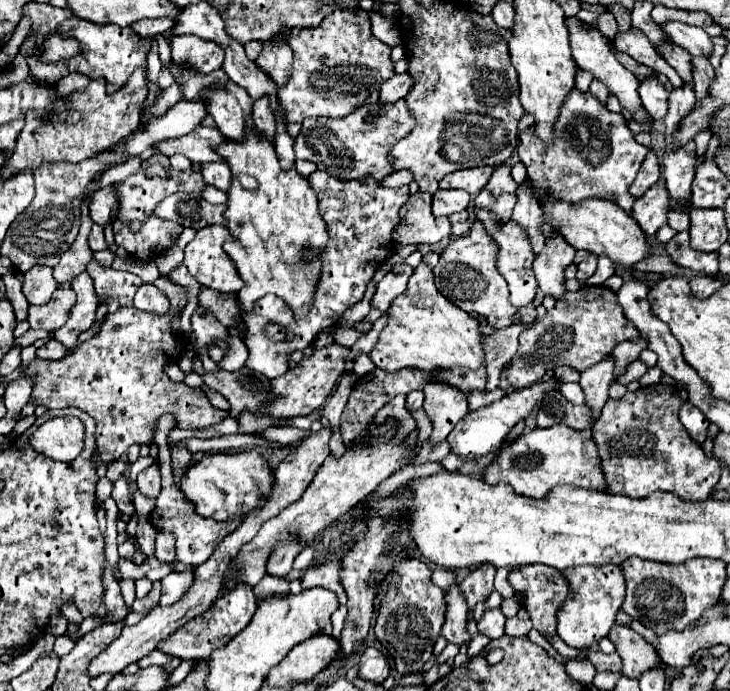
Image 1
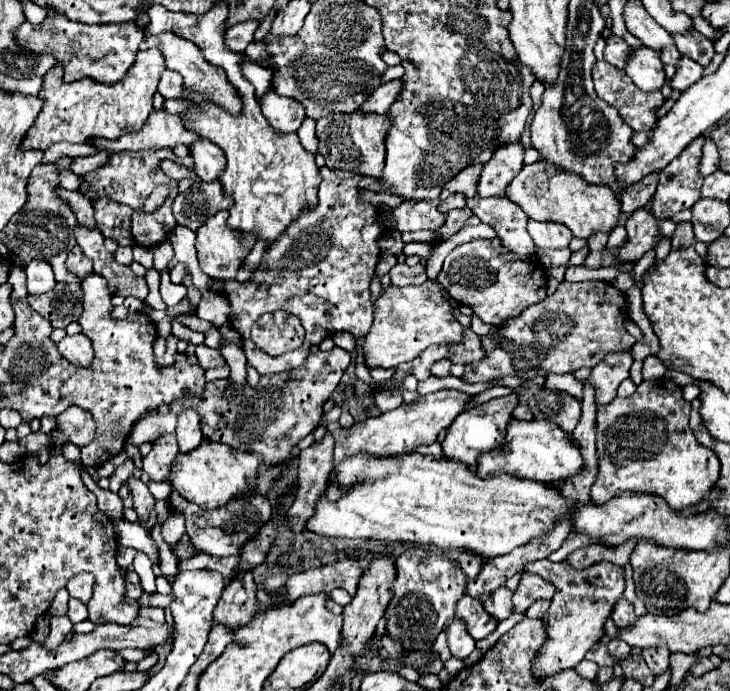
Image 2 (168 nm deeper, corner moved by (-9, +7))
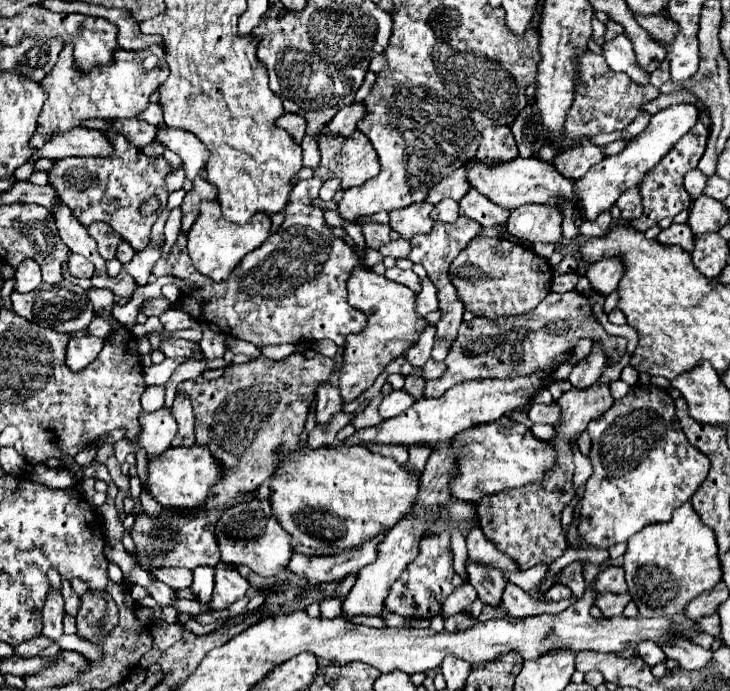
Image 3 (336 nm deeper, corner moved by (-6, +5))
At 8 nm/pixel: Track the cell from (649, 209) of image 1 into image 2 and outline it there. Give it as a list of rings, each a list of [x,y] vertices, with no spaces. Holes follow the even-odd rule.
[[[648,208],[636,210],[634,214],[628,216],[626,230],[628,230],[628,240],[626,244],[618,250],[618,258],[614,266],[620,266],[624,262],[638,262],[650,248],[656,244],[656,236],[672,236],[676,224],[672,220],[662,220],[658,222]]]

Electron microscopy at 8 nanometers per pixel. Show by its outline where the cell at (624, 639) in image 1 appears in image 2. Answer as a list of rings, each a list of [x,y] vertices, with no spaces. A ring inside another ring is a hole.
[[[622,596],[622,598],[614,604],[614,610],[612,610],[610,618],[616,622],[618,628],[622,628],[622,626],[630,626],[630,622],[634,622],[636,614],[634,614],[632,604]]]

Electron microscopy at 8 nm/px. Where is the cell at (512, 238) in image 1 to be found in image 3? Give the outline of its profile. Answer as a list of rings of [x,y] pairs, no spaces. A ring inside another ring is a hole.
[[[471,188],[463,196],[463,200],[459,200],[459,206],[461,206],[463,216],[469,216],[471,220],[479,222],[483,228],[507,224],[509,212],[505,208],[499,208],[497,204],[491,204],[491,200],[487,200],[487,196],[475,192],[475,188]]]

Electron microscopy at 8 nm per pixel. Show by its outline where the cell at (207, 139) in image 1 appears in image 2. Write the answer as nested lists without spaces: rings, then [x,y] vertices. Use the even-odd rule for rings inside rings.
[[[164,110],[152,112],[146,120],[146,124],[136,130],[120,136],[118,140],[90,140],[90,144],[98,152],[110,152],[110,154],[120,154],[120,152],[134,152],[134,150],[158,150],[158,148],[174,148],[178,144],[190,146],[198,134],[190,132],[184,128],[184,122],[178,114],[170,116]]]

